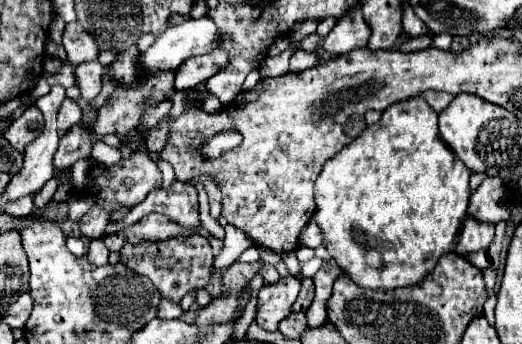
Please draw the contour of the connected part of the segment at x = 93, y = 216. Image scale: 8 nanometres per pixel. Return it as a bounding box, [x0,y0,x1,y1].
[79,204,109,240]

